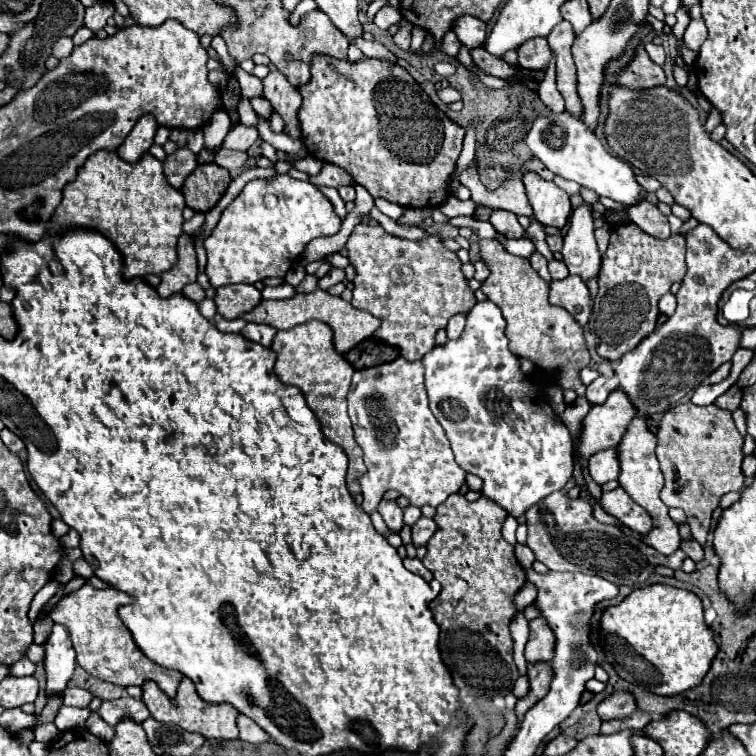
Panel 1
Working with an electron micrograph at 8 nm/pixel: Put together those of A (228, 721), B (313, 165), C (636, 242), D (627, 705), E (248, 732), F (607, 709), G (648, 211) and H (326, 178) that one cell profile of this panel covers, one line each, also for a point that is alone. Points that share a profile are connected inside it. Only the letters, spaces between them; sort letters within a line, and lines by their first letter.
A
B
C
D F
E
G
H

